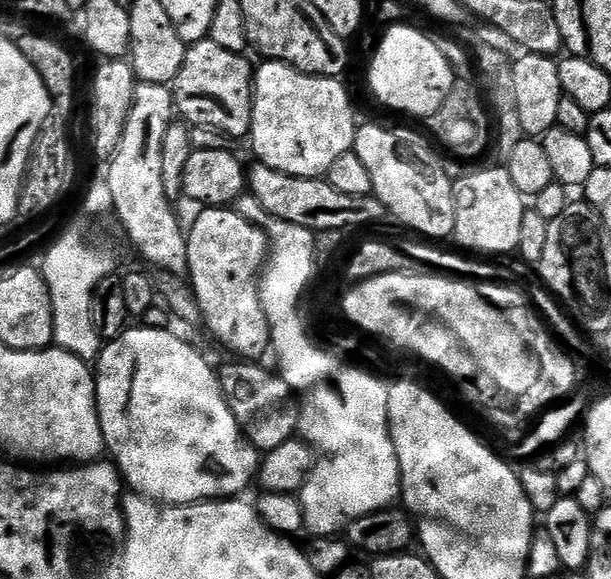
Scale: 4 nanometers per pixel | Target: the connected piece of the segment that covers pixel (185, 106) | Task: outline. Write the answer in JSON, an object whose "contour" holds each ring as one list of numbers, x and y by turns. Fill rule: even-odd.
{"contour":[[210,39,191,42,184,50,184,62,171,78,172,103,192,125,209,125,232,137,240,137,252,128,253,66,244,55,218,47]]}

